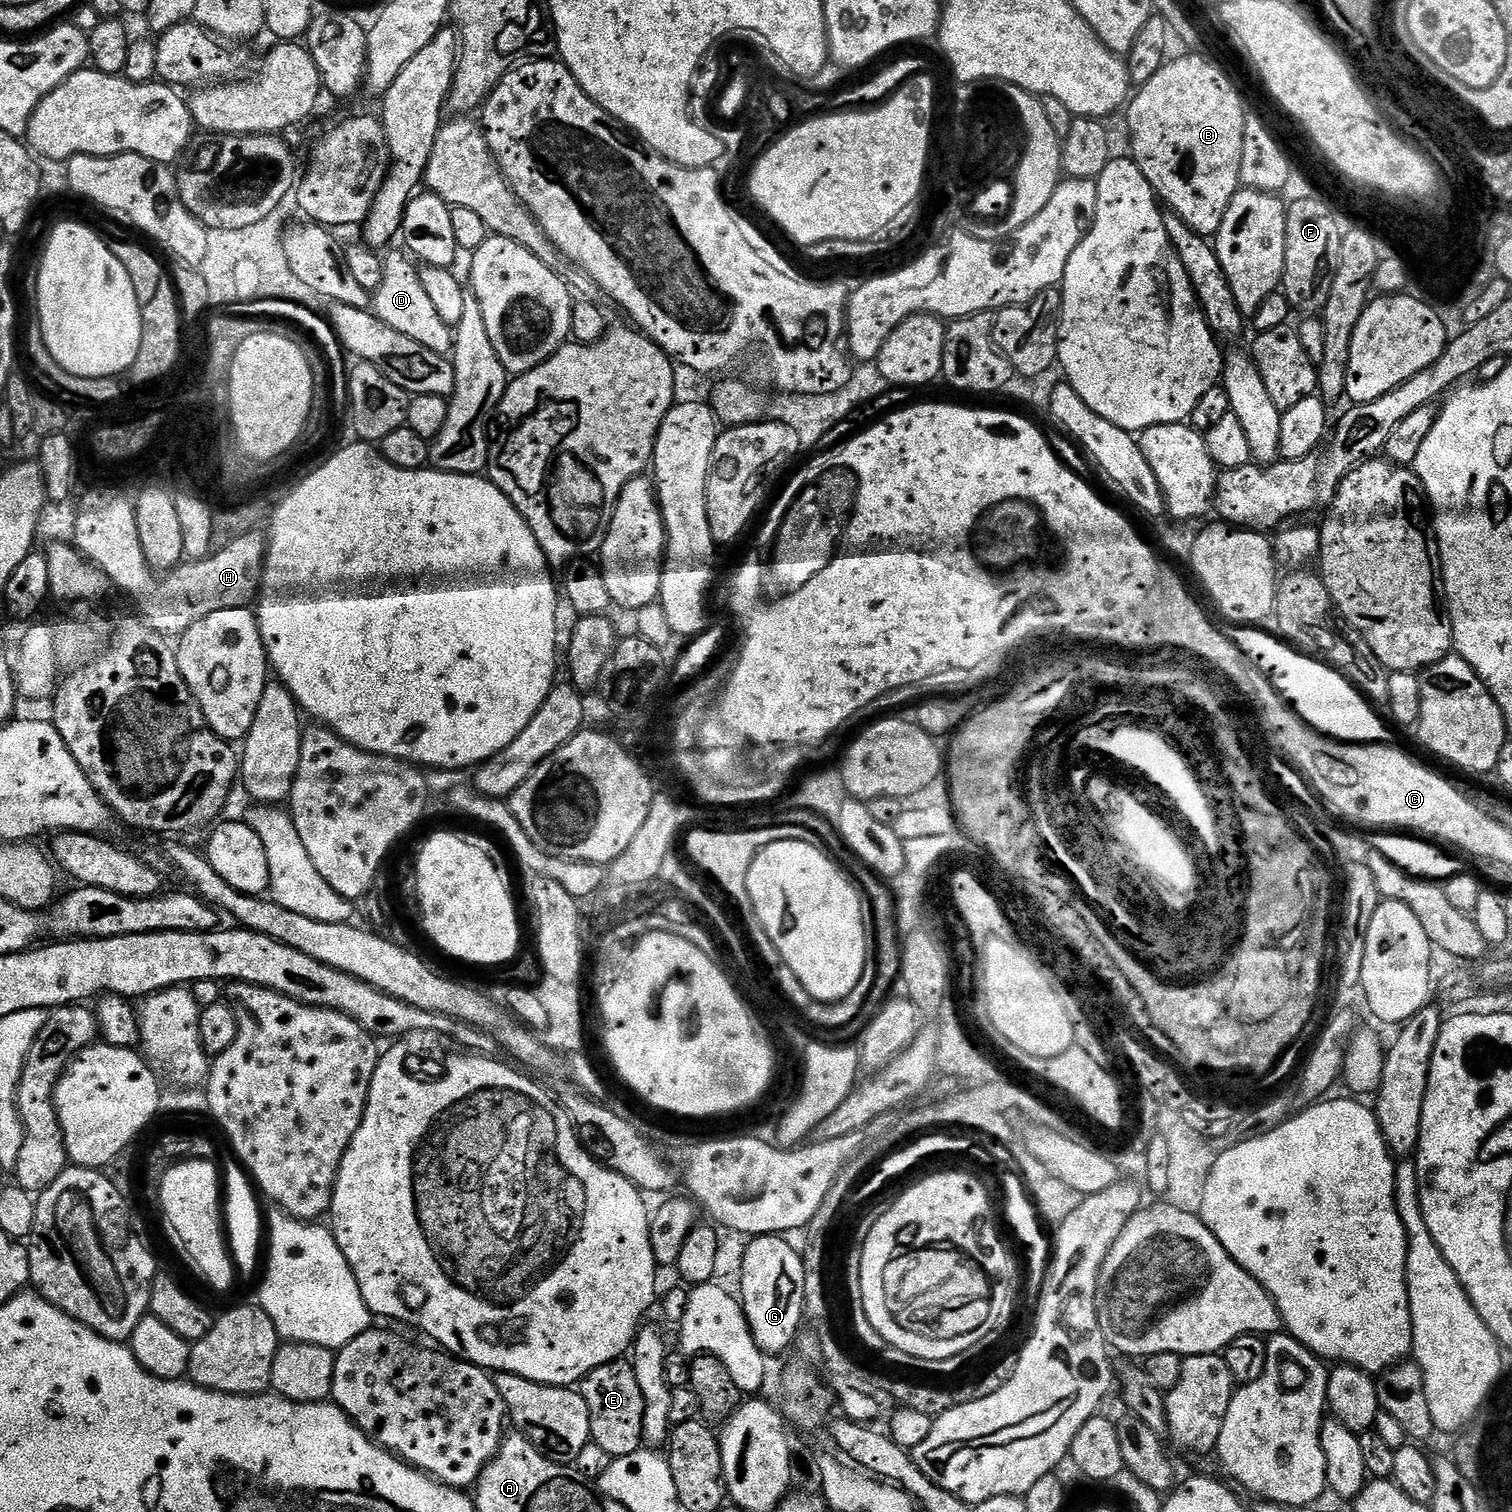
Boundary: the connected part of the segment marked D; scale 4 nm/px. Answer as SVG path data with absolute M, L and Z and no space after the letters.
M400 251L401 253L391 252L387 253L389 256L383 257L384 273L378 290L371 293L371 311L386 327L406 335L407 338L414 339L428 352L448 356L452 351L454 328L444 322L437 310L434 310L434 305L430 302L425 287L419 281L417 265L403 251Z

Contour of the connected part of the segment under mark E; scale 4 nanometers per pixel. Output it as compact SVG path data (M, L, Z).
M627 1359L612 1360L595 1368L582 1381L582 1395L590 1414L591 1443L602 1446L614 1458L640 1451L646 1440L642 1386L639 1372Z

